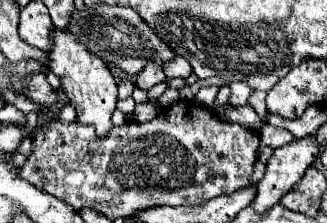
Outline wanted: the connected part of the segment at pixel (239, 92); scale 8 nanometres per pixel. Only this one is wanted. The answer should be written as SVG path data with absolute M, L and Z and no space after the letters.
M230 83L230 89L232 89L232 97L230 97L230 105L238 107L238 105L248 105L248 99L250 95L254 93L252 87L246 87L246 83Z

